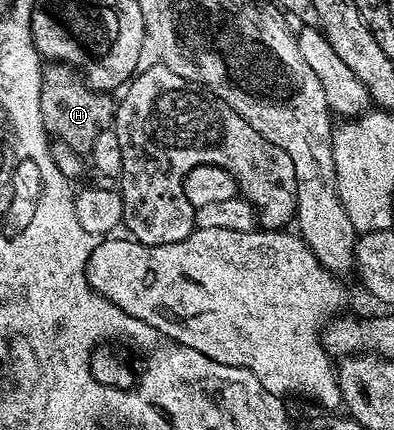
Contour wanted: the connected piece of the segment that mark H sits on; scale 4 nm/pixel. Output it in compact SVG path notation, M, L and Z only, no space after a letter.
M50 61L41 72L41 114L46 135L60 145L84 155L92 151L99 132L113 125L115 102L108 93L92 90L79 70L64 62Z

